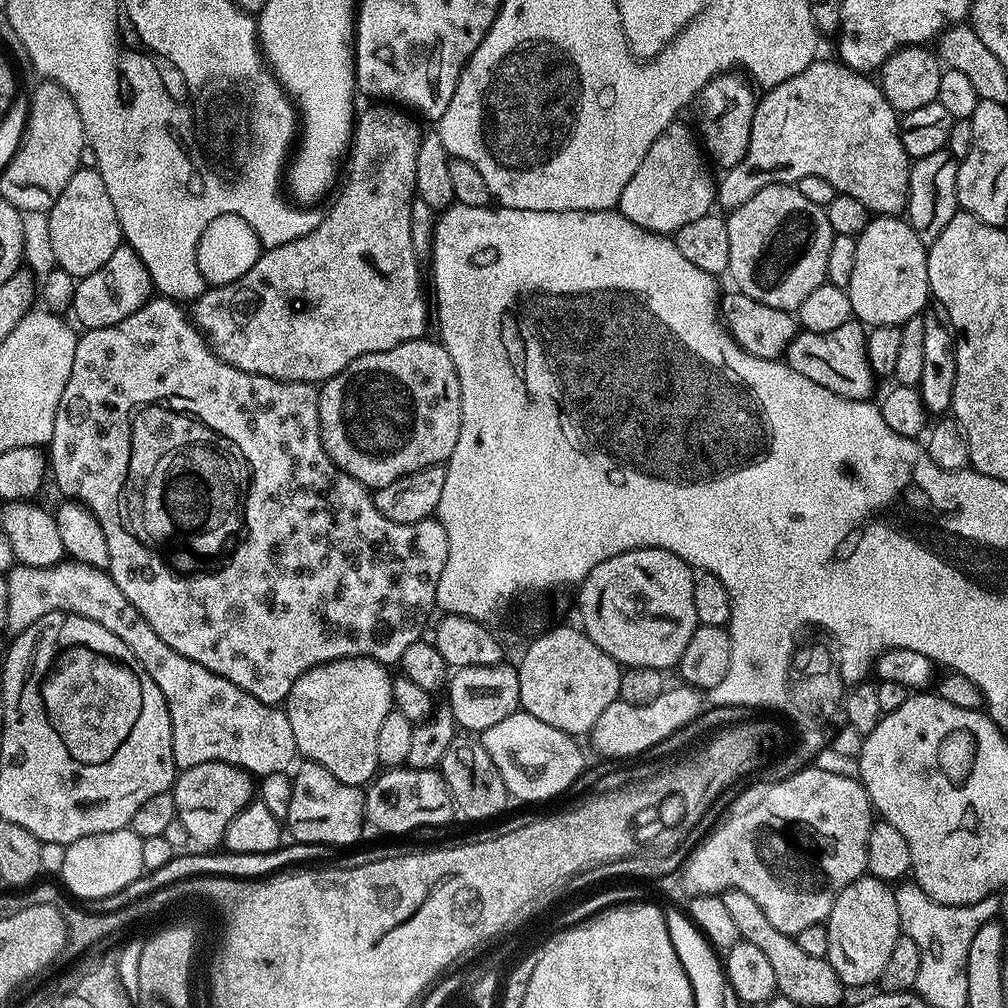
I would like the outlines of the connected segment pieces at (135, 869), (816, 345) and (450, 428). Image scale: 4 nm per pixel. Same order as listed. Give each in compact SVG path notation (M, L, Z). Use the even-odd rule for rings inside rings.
M131 827L78 838L78 842L67 845L66 862L62 862L62 870L58 873L59 879L64 879L63 887L68 887L85 902L106 898L122 891L145 874L142 866L143 841L142 837L132 832Z
M853 318L838 326L838 330L829 332L797 331L786 353L786 362L798 374L810 378L810 382L818 382L818 386L826 386L826 390L834 390L847 400L867 400L873 394L874 377L868 355L864 350L866 339L865 325Z
M435 339L402 342L394 350L366 354L319 385L320 437L330 459L350 478L375 490L431 464L444 464L458 446L460 383L450 354Z

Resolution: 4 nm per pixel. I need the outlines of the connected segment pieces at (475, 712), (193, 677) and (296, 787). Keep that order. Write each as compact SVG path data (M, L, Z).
M501 662L499 664L496 664L494 666L466 666L465 668L458 668L455 669L449 675L447 681L446 681L446 693L448 692L448 700L446 700L446 707L449 708L450 711L452 711L452 717L456 720L457 725L461 729L464 728L466 731L465 733L468 734L482 734L486 730L490 730L490 726L494 726L498 722L502 722L502 718L510 718L510 714L514 714L519 708L520 708L520 691L518 690L518 674L516 673L516 668L510 666L510 668L507 668L507 663Z
M61 562L50 568L26 568L13 566L6 573L8 582L8 627L13 633L25 632L38 618L42 618L51 612L63 612L82 618L90 618L90 622L98 622L98 626L106 626L110 634L122 638L126 642L130 654L154 678L154 686L162 690L162 698L166 698L166 706L172 723L172 745L174 746L174 762L177 769L193 768L202 762L226 762L233 764L235 768L243 768L253 777L269 776L275 772L288 772L293 767L292 759L297 759L298 753L294 742L294 730L290 730L290 718L284 713L283 707L275 704L263 704L258 702L246 690L234 686L226 678L214 675L206 666L198 666L198 662L190 662L182 654L170 650L158 634L138 614L138 610L118 590L114 578L103 569L90 568L85 564L75 562Z
M311 762L301 763L301 768L295 769L292 776L292 793L290 794L290 814L286 821L286 832L288 832L293 841L297 844L323 844L325 846L332 846L332 844L352 844L360 836L360 827L365 827L366 821L364 818L364 792L361 791L357 785L347 784L346 782L338 782L338 778L334 778L334 774L330 774L330 770L326 770L326 766L318 766Z

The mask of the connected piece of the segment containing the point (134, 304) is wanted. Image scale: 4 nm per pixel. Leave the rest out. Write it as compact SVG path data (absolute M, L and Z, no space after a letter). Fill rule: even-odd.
M121 244L113 257L101 269L93 274L81 277L75 288L70 310L83 325L83 329L101 329L103 326L116 325L123 318L147 304L154 289L149 271L137 256L137 252L128 245Z

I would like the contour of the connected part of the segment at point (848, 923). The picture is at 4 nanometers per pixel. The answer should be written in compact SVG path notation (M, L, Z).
M865 874L843 888L826 921L828 930L827 962L849 989L863 984L875 985L901 936L896 892L891 883Z

